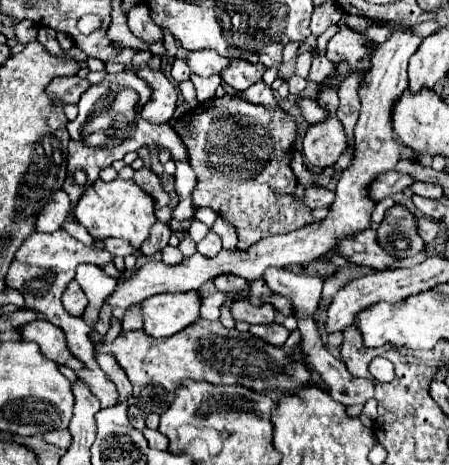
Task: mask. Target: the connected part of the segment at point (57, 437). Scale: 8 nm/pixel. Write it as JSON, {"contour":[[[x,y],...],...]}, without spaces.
{"contour":[[[65,429],[65,431],[51,431],[51,433],[45,433],[43,439],[45,439],[47,443],[59,447],[59,449],[67,449],[69,443],[71,443],[71,435],[69,435],[67,429]]]}

